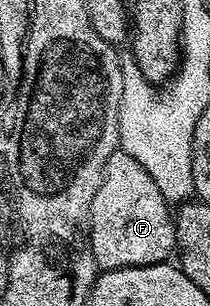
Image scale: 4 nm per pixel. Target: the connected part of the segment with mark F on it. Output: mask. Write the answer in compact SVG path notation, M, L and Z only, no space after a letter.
M113 153L105 167L105 178L95 191L89 212L89 246L101 271L160 265L174 256L177 227L170 202L159 195L159 187L155 187L155 179L147 175L143 163L131 159L131 155Z

